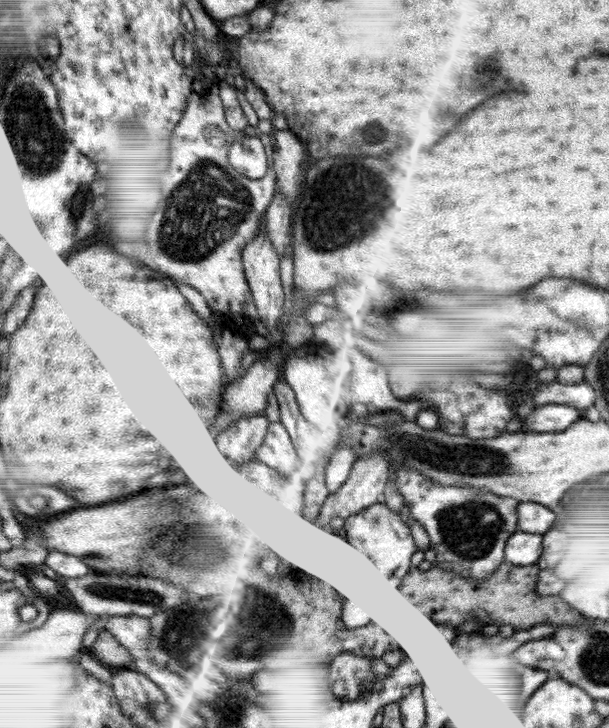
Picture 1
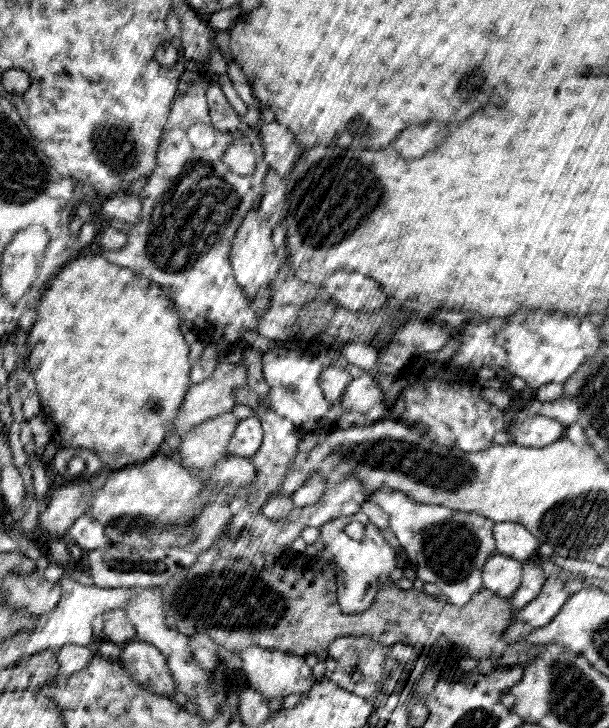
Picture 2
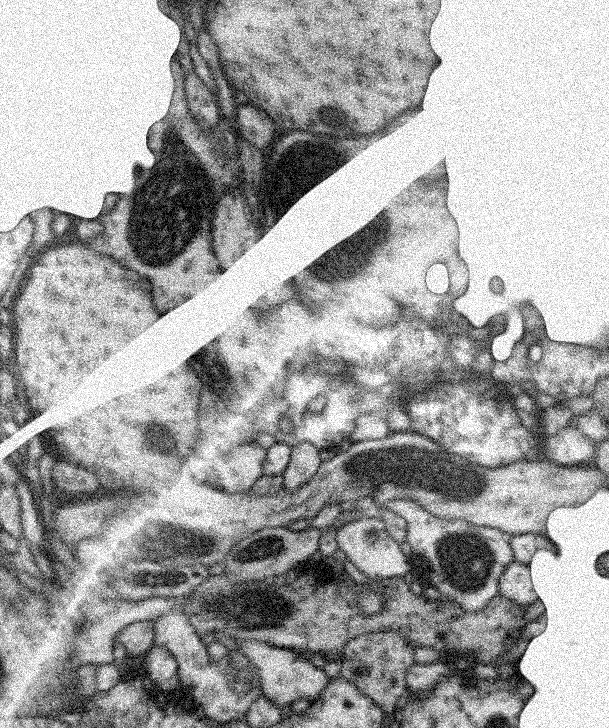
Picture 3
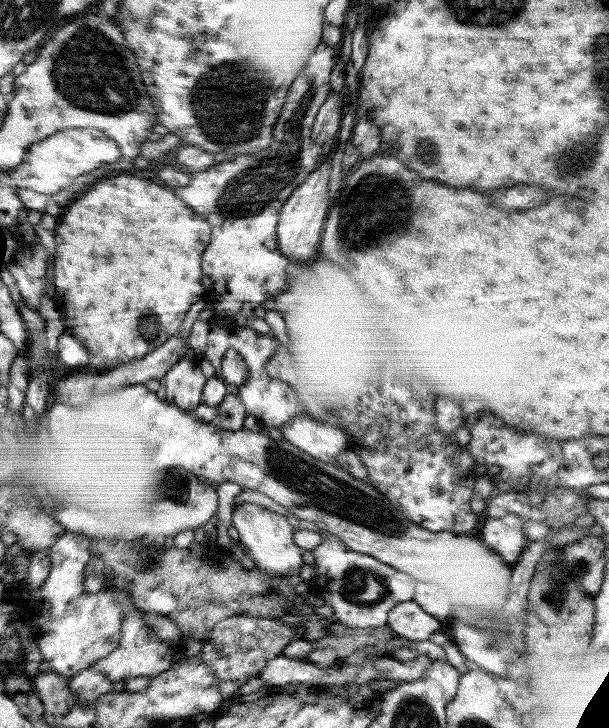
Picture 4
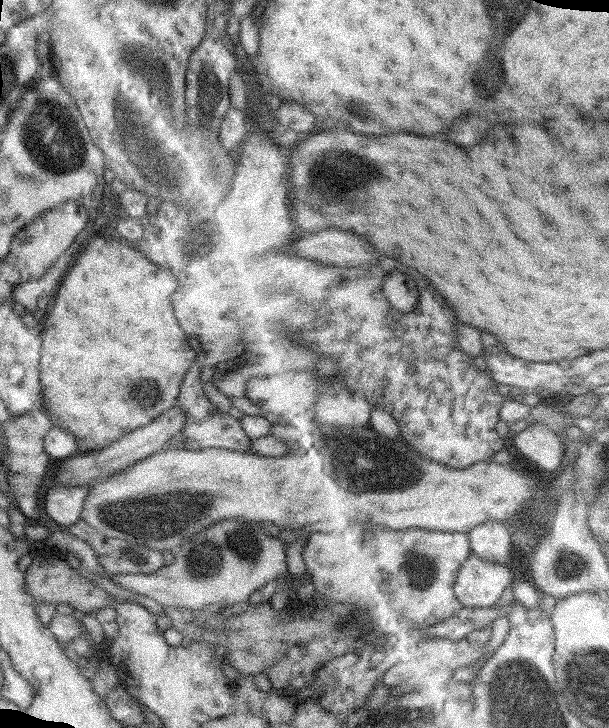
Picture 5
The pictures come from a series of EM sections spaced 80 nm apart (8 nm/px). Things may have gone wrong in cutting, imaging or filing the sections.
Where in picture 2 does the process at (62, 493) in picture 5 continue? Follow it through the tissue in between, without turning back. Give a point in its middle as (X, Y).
(84, 532)

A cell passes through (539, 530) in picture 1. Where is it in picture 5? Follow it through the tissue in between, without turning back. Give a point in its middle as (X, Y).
(489, 540)

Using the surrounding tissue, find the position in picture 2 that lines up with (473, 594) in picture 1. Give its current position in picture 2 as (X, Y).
(452, 621)

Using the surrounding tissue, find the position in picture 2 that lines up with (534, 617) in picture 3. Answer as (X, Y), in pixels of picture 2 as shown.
(516, 608)

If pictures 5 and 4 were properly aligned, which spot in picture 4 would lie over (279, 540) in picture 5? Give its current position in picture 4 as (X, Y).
(208, 496)

